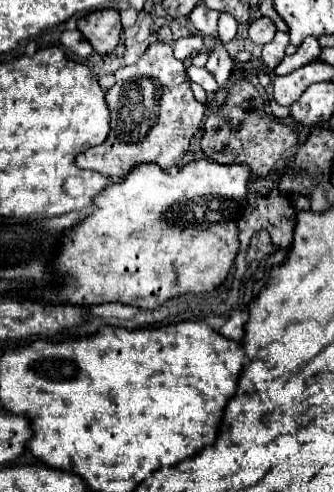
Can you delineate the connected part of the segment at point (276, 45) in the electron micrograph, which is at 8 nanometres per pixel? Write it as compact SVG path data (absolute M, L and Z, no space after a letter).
M277 32L275 38L267 46L263 46L261 58L263 58L263 62L269 70L275 70L281 64L281 60L285 58L287 44L289 44L289 34L287 32Z

